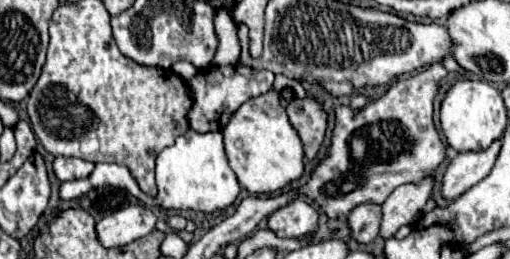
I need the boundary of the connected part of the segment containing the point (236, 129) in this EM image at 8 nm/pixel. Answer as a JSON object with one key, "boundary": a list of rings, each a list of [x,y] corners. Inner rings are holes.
{"boundary":[[[275,90],[251,98],[247,100],[241,108],[237,108],[229,122],[225,124],[223,132],[223,142],[225,142],[225,152],[227,152],[227,160],[229,166],[233,168],[233,172],[237,174],[237,180],[243,188],[247,188],[251,194],[271,194],[281,190],[283,186],[287,186],[289,182],[297,180],[303,176],[303,146],[299,140],[299,134],[291,128],[287,112],[279,106],[279,94]]]}

